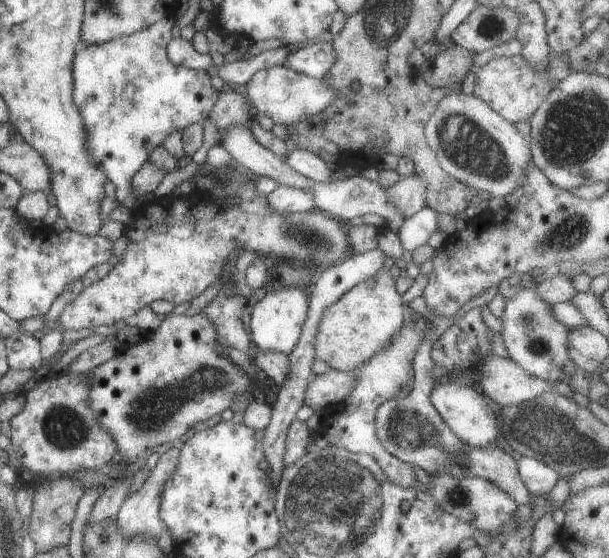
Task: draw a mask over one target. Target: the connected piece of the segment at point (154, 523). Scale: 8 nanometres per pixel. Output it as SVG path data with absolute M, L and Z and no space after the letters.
M168 448L162 453L154 467L147 474L141 488L133 492L128 498L124 499L122 506L115 512L116 526L122 538L132 538L136 534L151 534L154 532L164 532L164 526L158 516L158 504L160 504L160 492L164 486L164 480L172 474L179 459L178 448Z

